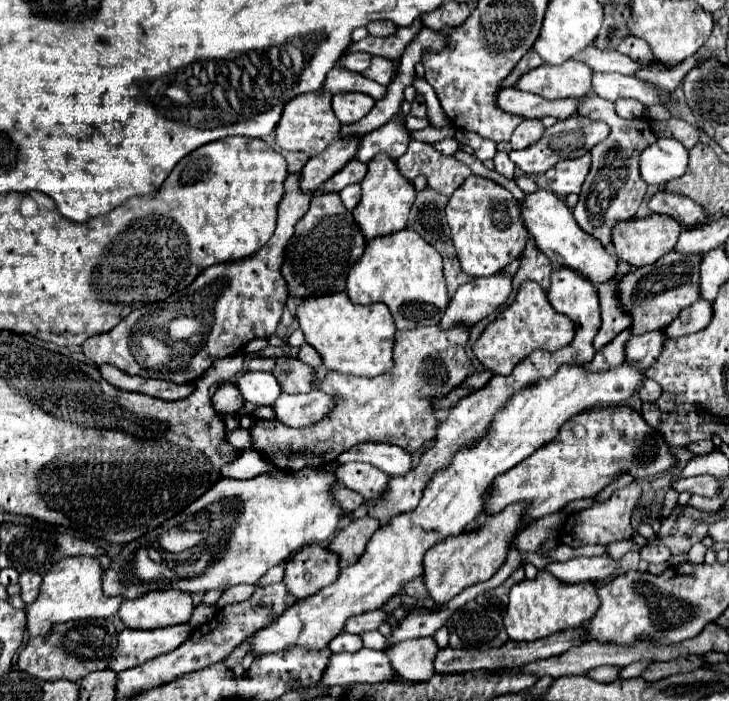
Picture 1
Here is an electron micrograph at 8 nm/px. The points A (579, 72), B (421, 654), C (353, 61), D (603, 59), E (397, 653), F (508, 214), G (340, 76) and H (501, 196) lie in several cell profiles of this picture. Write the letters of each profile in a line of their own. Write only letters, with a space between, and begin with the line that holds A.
A
B E
C
D
F H
G

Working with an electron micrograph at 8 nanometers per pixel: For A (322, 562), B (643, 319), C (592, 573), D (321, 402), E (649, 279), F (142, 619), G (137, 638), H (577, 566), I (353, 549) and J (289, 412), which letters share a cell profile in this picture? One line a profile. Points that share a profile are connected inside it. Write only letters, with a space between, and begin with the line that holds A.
A
B E
C H
D J
F
G
I

